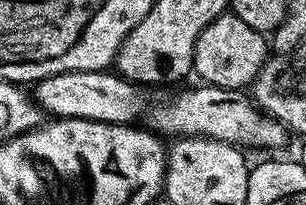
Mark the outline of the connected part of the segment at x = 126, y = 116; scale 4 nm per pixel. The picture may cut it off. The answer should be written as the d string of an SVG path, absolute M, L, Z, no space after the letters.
M113 70L65 71L39 79L32 87L32 98L47 116L58 119L87 119L101 123L137 124L146 119L145 126L159 136L197 137L230 143L233 147L282 147L288 129L265 115L242 91L226 91L222 87L197 85L179 95L153 95L146 85L131 83Z

